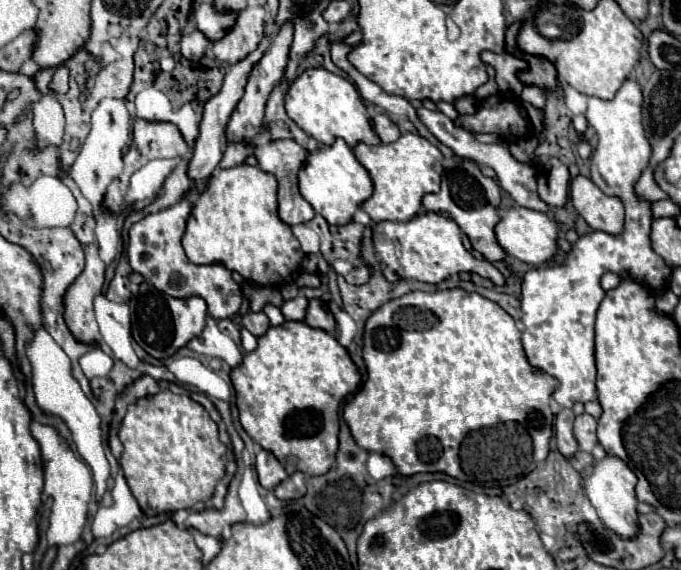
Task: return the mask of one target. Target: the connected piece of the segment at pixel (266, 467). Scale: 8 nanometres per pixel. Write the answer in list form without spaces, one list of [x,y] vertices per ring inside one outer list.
[[[260,450],[256,454],[256,470],[260,486],[266,490],[274,490],[280,482],[284,482],[284,478],[288,478],[282,464],[268,450]]]

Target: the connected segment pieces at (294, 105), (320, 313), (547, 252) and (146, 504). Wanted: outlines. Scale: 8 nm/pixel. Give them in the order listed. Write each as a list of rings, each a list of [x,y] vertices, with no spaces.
[[[324,68],[306,70],[302,76],[298,76],[298,80],[290,86],[286,94],[286,114],[308,136],[316,138],[324,146],[332,146],[336,138],[346,140],[350,148],[354,148],[358,142],[380,144],[380,138],[372,130],[372,120],[356,86],[350,80],[336,76]]]
[[[310,300],[310,306],[308,306],[308,314],[306,314],[306,320],[304,320],[308,326],[312,328],[320,328],[328,334],[334,334],[336,330],[336,322],[334,322],[334,316],[330,314],[328,306],[322,302],[322,300]]]
[[[510,208],[508,214],[498,222],[496,226],[496,238],[500,242],[500,246],[514,258],[532,264],[532,266],[540,266],[544,262],[550,262],[558,250],[558,238],[560,238],[560,222],[556,222],[554,218],[550,218],[544,212],[536,212],[536,210],[528,210],[528,208]]]
[[[162,390],[152,398],[142,398],[138,400],[138,404],[128,406],[118,436],[124,446],[120,458],[122,472],[146,516],[156,516],[162,512],[178,512],[192,508],[196,502],[210,500],[214,496],[216,484],[226,474],[226,446],[218,438],[216,422],[198,402],[194,402],[186,394],[178,396],[172,394],[170,390]]]

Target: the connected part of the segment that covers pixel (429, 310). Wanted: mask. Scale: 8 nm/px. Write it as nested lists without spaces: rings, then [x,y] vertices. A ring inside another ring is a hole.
[[[462,288],[438,290],[438,292],[412,292],[402,298],[386,302],[384,308],[386,310],[378,308],[366,322],[364,362],[366,362],[368,378],[344,408],[344,420],[350,426],[350,432],[356,438],[358,446],[392,458],[398,472],[404,476],[412,476],[418,472],[444,472],[458,480],[478,482],[480,486],[510,486],[546,460],[548,442],[552,436],[552,420],[554,420],[554,414],[550,410],[550,396],[556,390],[558,382],[556,378],[534,368],[528,362],[520,342],[520,330],[516,328],[516,322],[508,312],[504,312],[496,302],[476,292],[466,292]]]

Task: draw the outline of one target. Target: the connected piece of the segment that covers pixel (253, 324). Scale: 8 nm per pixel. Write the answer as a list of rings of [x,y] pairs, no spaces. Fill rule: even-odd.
[[[248,312],[246,316],[242,316],[242,324],[244,324],[244,328],[250,330],[256,338],[262,336],[262,334],[266,334],[266,330],[270,328],[270,322],[268,322],[268,318],[266,318],[264,312],[258,312],[258,314]]]

